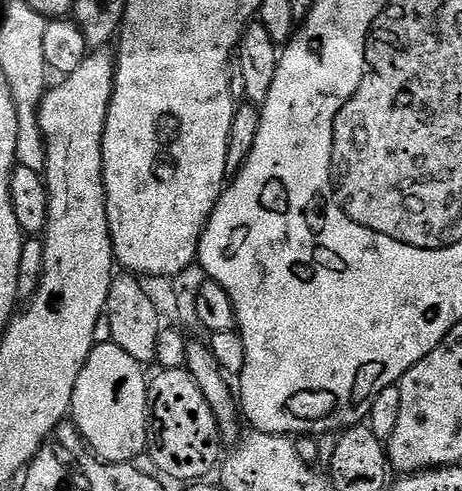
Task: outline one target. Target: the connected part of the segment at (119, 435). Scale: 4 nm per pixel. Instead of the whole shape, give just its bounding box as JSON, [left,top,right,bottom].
[72,341,148,463]

